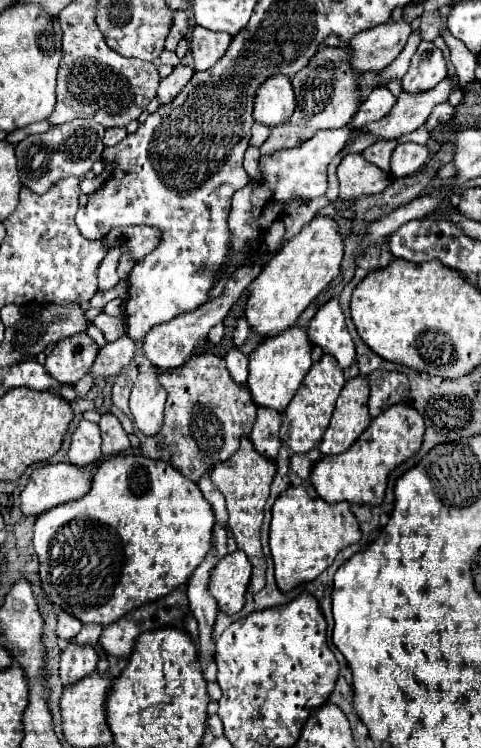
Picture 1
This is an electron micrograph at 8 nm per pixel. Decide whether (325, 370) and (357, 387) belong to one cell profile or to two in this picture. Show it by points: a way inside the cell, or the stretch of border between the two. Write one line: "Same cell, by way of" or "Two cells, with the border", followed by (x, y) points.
Two cells, with the border (319, 447), (324, 437), (324, 432), (328, 429), (332, 419), (338, 396), (347, 379)

